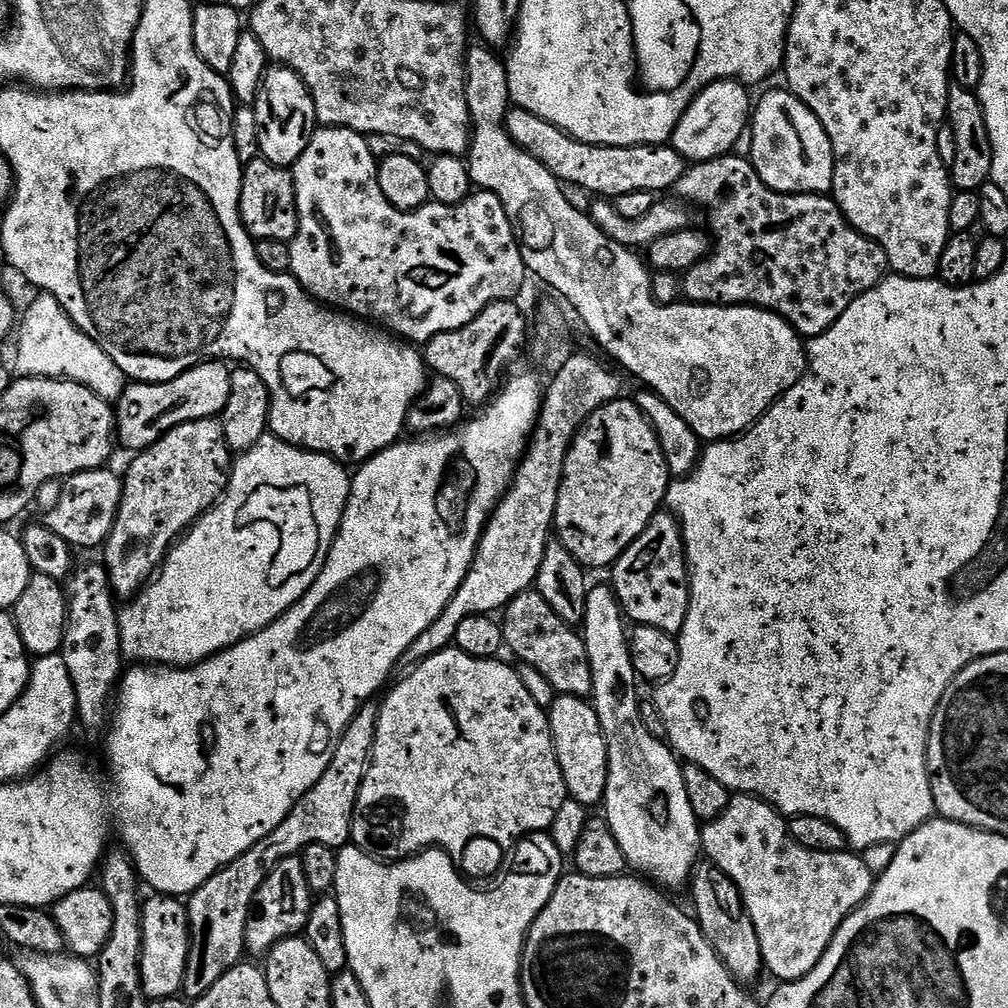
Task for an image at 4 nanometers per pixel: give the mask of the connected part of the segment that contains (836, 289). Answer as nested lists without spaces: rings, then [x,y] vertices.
[[[729,154],[719,156],[713,160],[702,160],[693,163],[691,167],[685,171],[684,177],[676,184],[674,189],[675,195],[681,201],[687,202],[689,205],[697,204],[700,208],[708,211],[707,227],[714,233],[714,243],[711,245],[710,251],[703,260],[691,268],[682,276],[682,296],[685,301],[693,304],[722,304],[725,306],[755,306],[764,308],[768,312],[777,312],[783,320],[787,320],[801,337],[811,338],[821,336],[830,326],[834,326],[834,322],[838,322],[838,318],[850,306],[850,302],[854,302],[866,290],[870,290],[875,284],[880,283],[889,271],[888,256],[880,247],[870,238],[860,235],[860,231],[849,224],[847,218],[840,212],[840,207],[831,195],[811,196],[810,194],[786,194],[785,192],[775,192],[770,190],[762,182],[762,178],[757,174],[755,166],[751,159],[744,160],[737,154]]]

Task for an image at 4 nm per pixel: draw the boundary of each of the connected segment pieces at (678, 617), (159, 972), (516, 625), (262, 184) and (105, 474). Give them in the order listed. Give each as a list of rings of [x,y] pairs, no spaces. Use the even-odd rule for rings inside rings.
[[[667,510],[656,513],[642,534],[611,565],[611,587],[624,615],[633,625],[654,626],[663,632],[679,634],[692,601],[688,558],[684,555],[684,535],[680,521]]]
[[[152,894],[143,901],[140,910],[142,926],[142,954],[140,981],[149,1000],[170,998],[183,989],[188,947],[192,934],[188,930],[188,910],[183,899],[163,894]]]
[[[534,590],[516,596],[503,609],[502,627],[507,651],[512,651],[520,664],[534,666],[534,670],[538,670],[538,674],[542,674],[542,678],[546,678],[546,682],[550,682],[559,695],[591,697],[592,671],[584,637],[573,625],[562,622],[550,606],[546,606],[546,598]]]
[[[263,158],[243,165],[244,177],[240,191],[240,213],[246,230],[253,240],[280,240],[291,242],[300,231],[294,182],[288,168],[279,168]]]
[[[107,467],[94,468],[91,472],[75,472],[67,477],[58,506],[43,517],[44,527],[54,530],[54,534],[72,545],[73,549],[99,549],[112,532],[124,497],[124,481],[108,471]]]

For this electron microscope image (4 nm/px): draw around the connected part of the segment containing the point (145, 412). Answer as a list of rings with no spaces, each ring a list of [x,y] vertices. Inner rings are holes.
[[[210,360],[165,384],[129,383],[114,408],[114,432],[119,443],[121,440],[132,454],[139,454],[179,424],[219,417],[230,398],[231,377],[227,363]]]

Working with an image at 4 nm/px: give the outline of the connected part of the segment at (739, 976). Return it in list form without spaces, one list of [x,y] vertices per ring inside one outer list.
[[[711,862],[697,863],[696,868],[692,871],[690,889],[692,888],[692,900],[696,903],[696,912],[694,919],[699,924],[702,934],[710,942],[710,946],[720,955],[721,962],[726,966],[726,970],[741,985],[748,986],[751,980],[756,980],[764,968],[764,959],[760,953],[760,943],[758,934],[754,930],[754,922],[750,918],[748,911],[744,909],[744,899],[740,897],[740,891],[736,883],[729,878],[726,873]]]

